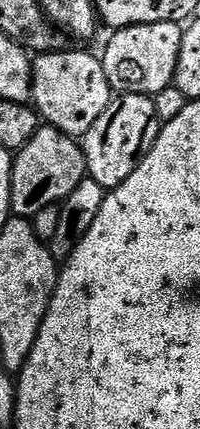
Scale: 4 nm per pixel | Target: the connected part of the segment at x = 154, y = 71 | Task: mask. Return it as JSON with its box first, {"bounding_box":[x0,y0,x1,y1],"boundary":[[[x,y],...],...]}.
{"bounding_box":[100,22,183,98],"boundary":[[[178,22],[129,25],[118,29],[100,54],[103,71],[107,71],[107,83],[114,94],[134,93],[156,98],[165,88],[174,84],[177,75],[177,60],[183,29]]]}

